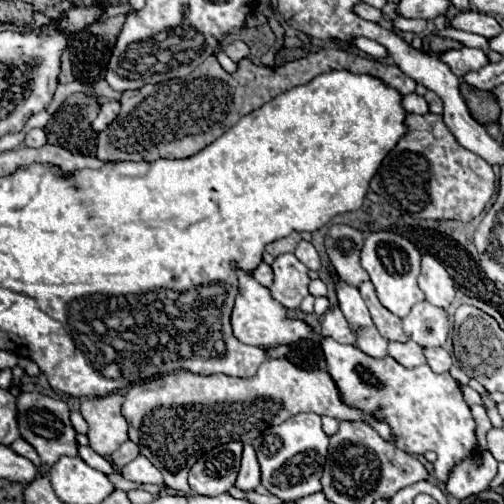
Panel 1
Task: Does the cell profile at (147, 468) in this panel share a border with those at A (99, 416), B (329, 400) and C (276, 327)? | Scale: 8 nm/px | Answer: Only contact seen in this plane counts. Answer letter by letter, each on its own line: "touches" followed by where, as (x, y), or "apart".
A: apart
B: touches (155, 466)
C: apart

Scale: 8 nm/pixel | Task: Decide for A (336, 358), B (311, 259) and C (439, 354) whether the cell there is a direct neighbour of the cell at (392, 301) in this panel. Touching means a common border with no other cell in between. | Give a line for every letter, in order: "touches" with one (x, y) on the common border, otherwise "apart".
A: apart
B: apart
C: apart

